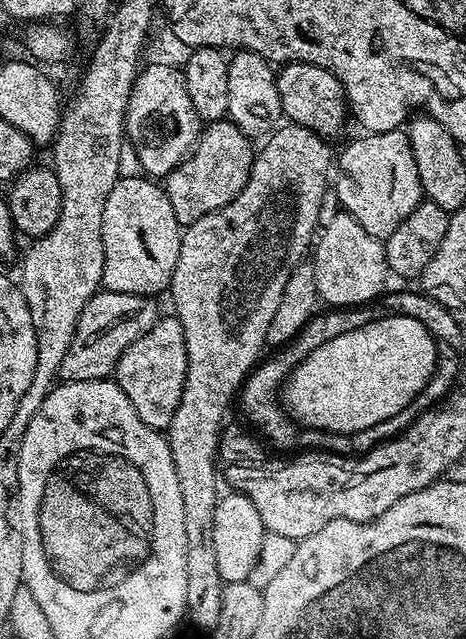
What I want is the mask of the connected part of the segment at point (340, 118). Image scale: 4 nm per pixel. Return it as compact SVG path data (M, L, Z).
M288 61L277 70L276 78L282 116L287 122L308 127L327 139L334 139L334 136L345 127L346 115L348 116L346 89L339 83L336 74L312 63Z

